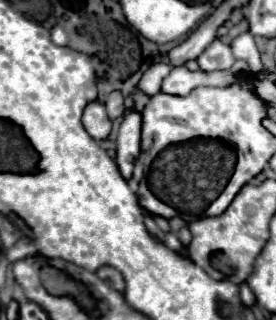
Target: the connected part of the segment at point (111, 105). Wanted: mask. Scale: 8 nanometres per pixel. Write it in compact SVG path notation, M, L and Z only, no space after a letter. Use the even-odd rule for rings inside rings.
M114 91L108 95L108 101L106 101L106 111L108 111L108 117L110 119L116 119L116 117L122 117L124 115L124 95L120 91Z

